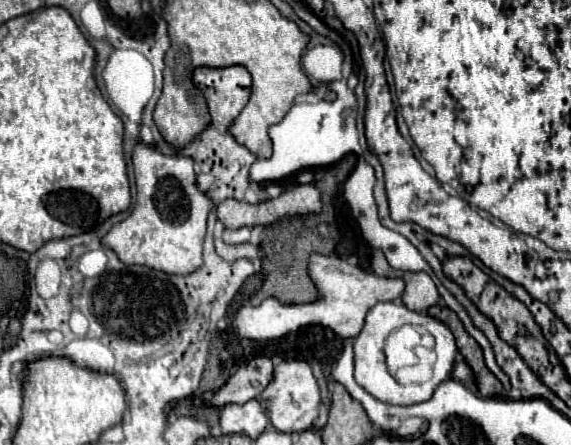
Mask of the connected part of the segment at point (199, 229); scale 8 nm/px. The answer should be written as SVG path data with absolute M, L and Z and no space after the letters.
M138 142L132 154L138 202L128 218L114 224L102 238L124 264L142 264L166 274L190 274L202 266L206 218L214 202L198 190L190 156L164 156L154 146Z

